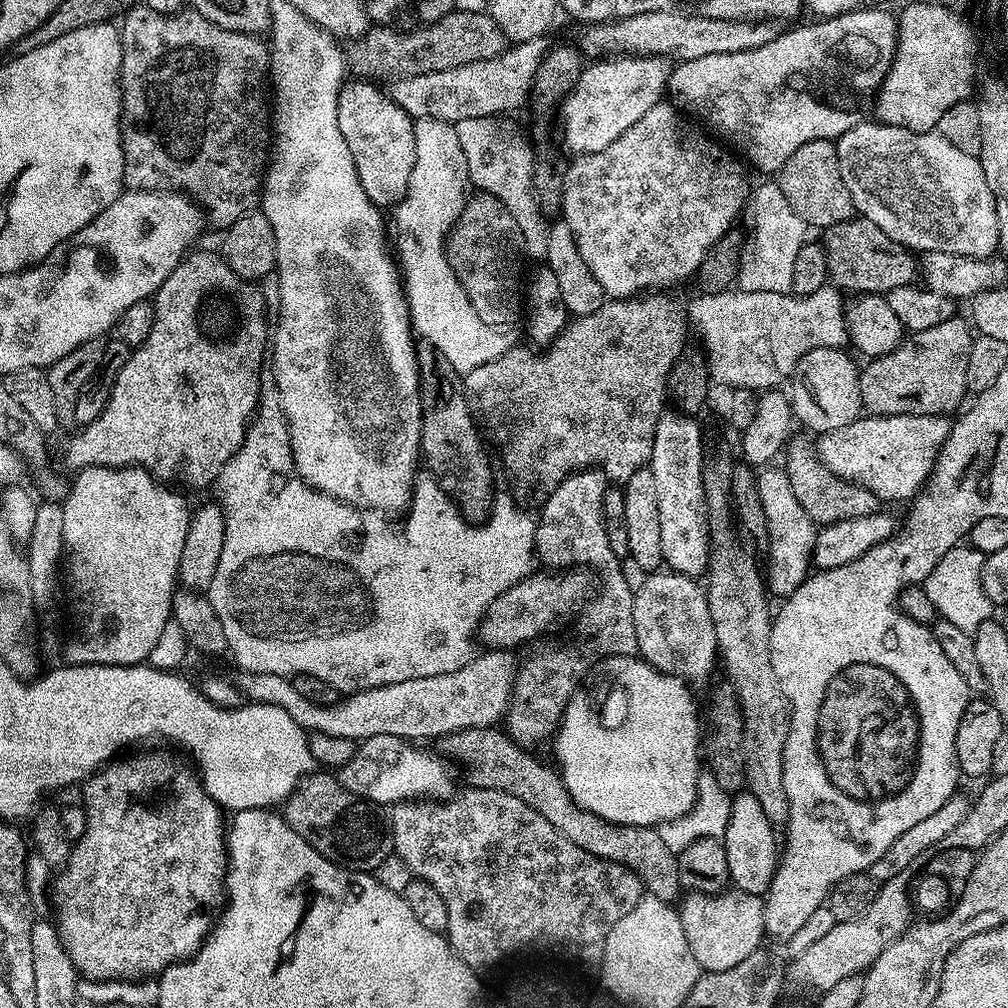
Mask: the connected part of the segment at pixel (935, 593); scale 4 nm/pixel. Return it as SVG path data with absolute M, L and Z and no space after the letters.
M957 546L944 555L942 562L930 570L923 582L922 586L930 597L930 602L934 602L937 617L946 622L954 622L958 630L974 633L978 626L982 626L982 622L993 619L994 605L982 586L985 559L984 553L977 548Z

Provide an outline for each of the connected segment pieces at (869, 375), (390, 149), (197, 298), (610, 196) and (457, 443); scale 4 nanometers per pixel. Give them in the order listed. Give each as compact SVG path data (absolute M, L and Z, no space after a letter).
M951 316L946 322L938 322L938 326L930 326L930 330L915 333L913 344L905 342L890 354L869 359L865 363L868 365L860 368L863 411L873 416L948 416L955 413L965 403L964 396L969 395L966 362L970 362L970 346L974 339L971 323L962 316Z
M364 78L349 79L338 94L338 130L342 130L342 138L346 138L346 146L350 146L350 158L354 158L358 182L362 182L366 198L377 208L387 210L408 195L410 174L414 170L414 121L394 103L385 89L383 92L380 88L383 87Z
M196 252L185 255L184 259L162 282L156 291L152 309L154 310L154 326L143 344L129 355L126 366L112 382L112 393L106 402L106 408L94 422L83 425L80 433L68 444L68 460L73 469L81 468L144 468L161 482L184 488L204 488L215 485L218 474L226 462L242 446L248 426L256 415L256 407L260 401L260 375L266 370L266 353L270 348L270 320L264 317L264 296L259 292L257 285L251 280L243 280L224 260L223 255L212 252Z
M661 102L650 106L650 110L646 110L646 114L642 114L642 118L638 118L638 122L634 122L634 126L630 126L630 130L626 130L626 134L622 134L622 138L614 138L614 142L610 142L610 146L606 146L606 150L577 155L573 159L576 161L564 172L562 220L573 232L578 251L582 254L582 259L589 267L590 273L594 274L594 278L598 280L605 297L613 300L626 300L651 293L653 290L671 289L668 288L671 284L676 284L679 280L686 279L687 276L695 277L699 273L700 263L706 258L706 254L714 246L714 242L718 242L718 238L725 236L737 223L736 219L739 216L741 219L742 213L745 211L750 195L750 183L748 184L748 176L744 173L743 168L745 165L723 143L717 142L711 135L705 134L695 123L692 125L687 122L692 123L685 119L680 109L671 102Z
M420 340L416 345L416 364L420 368L420 451L427 471L436 479L436 484L449 496L456 498L460 512L469 522L482 522L491 511L495 497L492 490L492 464L488 452L480 441L481 429L468 408L462 375L446 360L429 340Z

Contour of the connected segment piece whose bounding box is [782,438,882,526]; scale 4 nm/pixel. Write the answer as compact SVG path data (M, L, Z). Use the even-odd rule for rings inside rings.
M789 439L782 464L790 478L794 495L798 497L798 502L802 502L802 510L810 514L813 524L823 526L842 522L846 518L866 518L866 514L881 511L882 501L870 490L866 490L860 484L843 480L818 459L811 439L809 441L796 439Z

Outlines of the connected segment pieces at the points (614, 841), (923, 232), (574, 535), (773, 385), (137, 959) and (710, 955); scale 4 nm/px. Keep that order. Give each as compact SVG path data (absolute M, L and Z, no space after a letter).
M496 726L491 728L467 728L461 732L452 732L448 736L441 736L438 741L438 748L445 757L453 758L452 756L457 756L458 759L464 760L465 766L468 767L467 783L471 787L497 788L522 798L522 802L526 802L528 806L538 810L538 814L542 814L542 818L546 818L546 822L550 822L550 826L554 826L554 830L558 830L558 834L570 838L570 842L574 842L574 846L582 846L582 850L586 850L603 860L626 866L634 874L638 874L640 880L644 883L645 889L654 898L658 898L667 904L672 904L681 899L682 885L678 874L677 855L672 853L669 847L662 842L661 835L656 828L643 828L633 824L611 824L594 814L590 814L584 808L578 807L572 795L566 790L559 771L555 767L547 768L538 757L531 756L528 753L531 751L527 747L517 744L508 735L507 731Z
M879 122L854 126L834 143L842 170L842 182L846 182L846 190L850 190L853 209L874 222L882 234L920 254L945 251L946 254L964 255L972 259L997 255L1000 234L998 214L994 210L994 194L990 194L990 186L986 186L986 174L982 174L977 157L956 149L935 130L911 132Z
M585 468L579 472L572 472L558 485L547 500L543 501L544 508L538 512L536 520L536 555L541 565L552 570L567 570L587 566L604 575L604 585L599 585L598 591L583 605L580 616L580 632L584 636L592 636L588 648L596 655L596 658L606 656L636 656L638 652L638 638L634 626L634 614L632 613L633 585L628 585L626 577L620 573L621 557L610 550L610 541L606 539L606 526L602 514L602 498L606 487L606 477L596 468Z
M835 286L814 290L809 296L743 290L699 295L687 301L686 320L691 331L700 335L699 343L708 357L709 377L715 383L717 380L725 384L728 390L779 389L780 383L795 373L798 362L810 350L844 348L849 343L846 300Z
M144 752L141 756L132 756L129 760L124 759L116 758L105 764L83 785L82 807L88 813L88 825L82 838L72 844L72 852L68 855L67 862L55 873L50 884L50 900L52 898L52 908L56 911L54 923L62 938L62 946L66 954L70 954L70 962L74 962L77 973L90 980L143 981L145 978L159 977L160 973L165 972L171 964L189 960L204 945L214 927L214 916L212 920L208 912L219 913L226 904L226 877L228 875L226 816L220 805L215 804L210 794L204 789L199 775L191 767L186 768L164 752Z
M739 890L718 893L691 892L679 901L678 911L682 930L686 930L686 942L690 942L690 954L704 972L721 972L738 966L742 958L750 958L765 939L764 902L761 897Z

